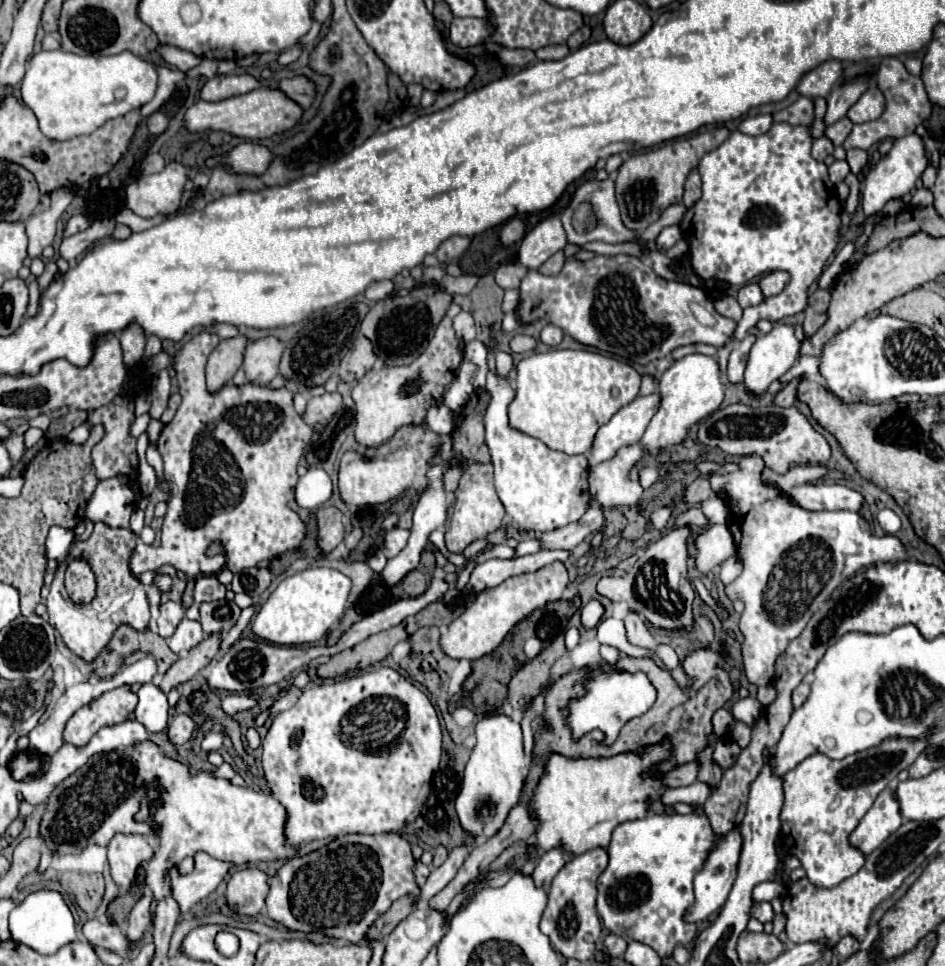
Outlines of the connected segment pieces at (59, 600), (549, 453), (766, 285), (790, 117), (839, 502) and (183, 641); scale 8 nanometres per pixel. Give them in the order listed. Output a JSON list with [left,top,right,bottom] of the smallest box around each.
[[46,522,150,660],[484,352,590,532],[758,270,790,298],[772,96,814,126],[788,484,862,510],[168,618,206,654]]

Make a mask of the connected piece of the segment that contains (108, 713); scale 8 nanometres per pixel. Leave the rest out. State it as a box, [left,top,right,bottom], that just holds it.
[64,686,138,748]

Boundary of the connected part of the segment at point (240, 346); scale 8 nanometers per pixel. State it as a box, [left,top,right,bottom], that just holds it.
[206,336,246,394]

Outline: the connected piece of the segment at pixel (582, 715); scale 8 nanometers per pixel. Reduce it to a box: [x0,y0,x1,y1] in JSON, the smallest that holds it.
[566,644,656,746]

